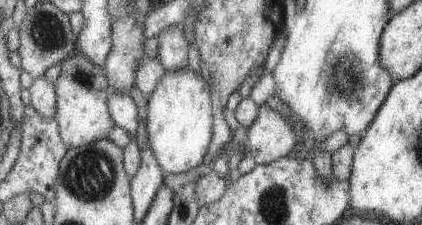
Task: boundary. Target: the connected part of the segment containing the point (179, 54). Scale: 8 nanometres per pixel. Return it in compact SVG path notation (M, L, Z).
M182 25L169 26L156 37L159 40L159 54L161 64L167 72L175 72L188 67L188 46Z

